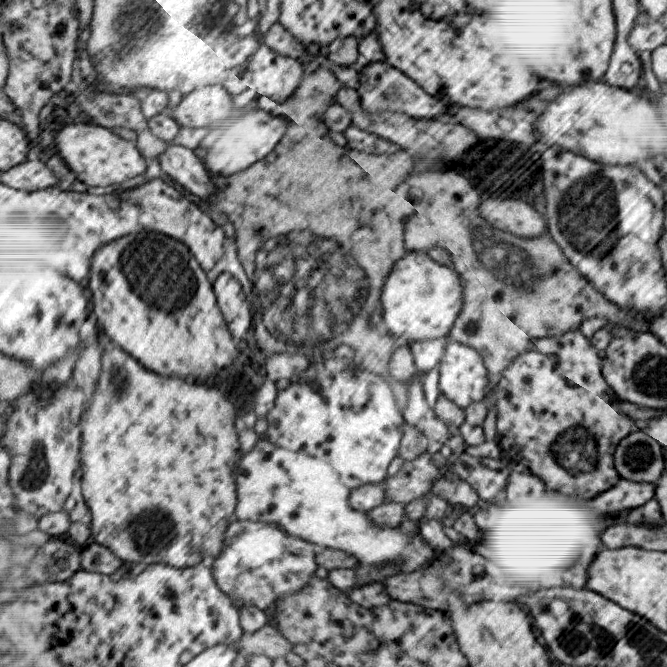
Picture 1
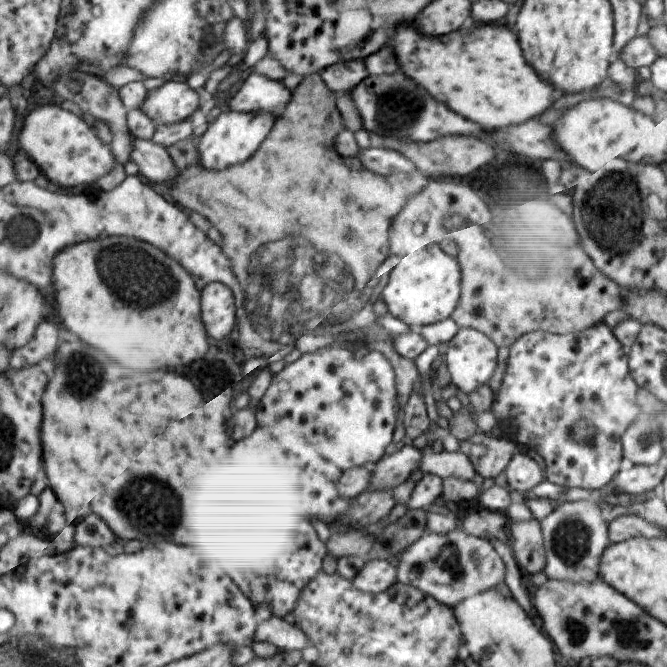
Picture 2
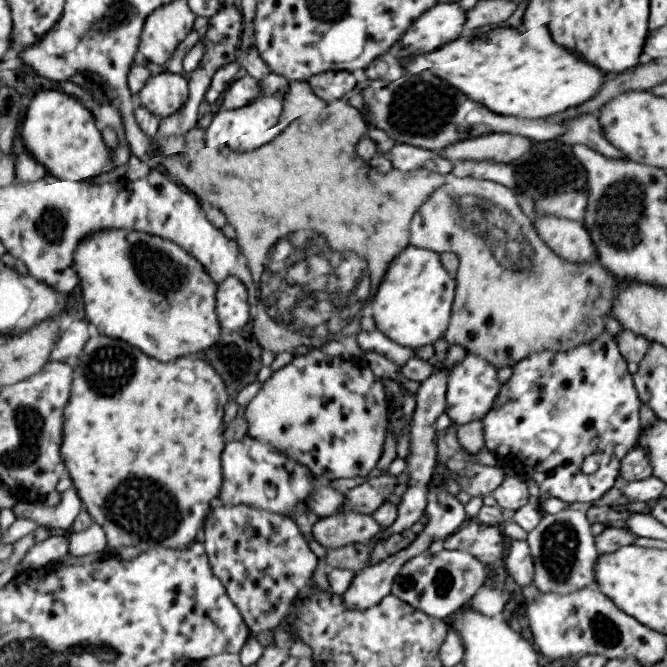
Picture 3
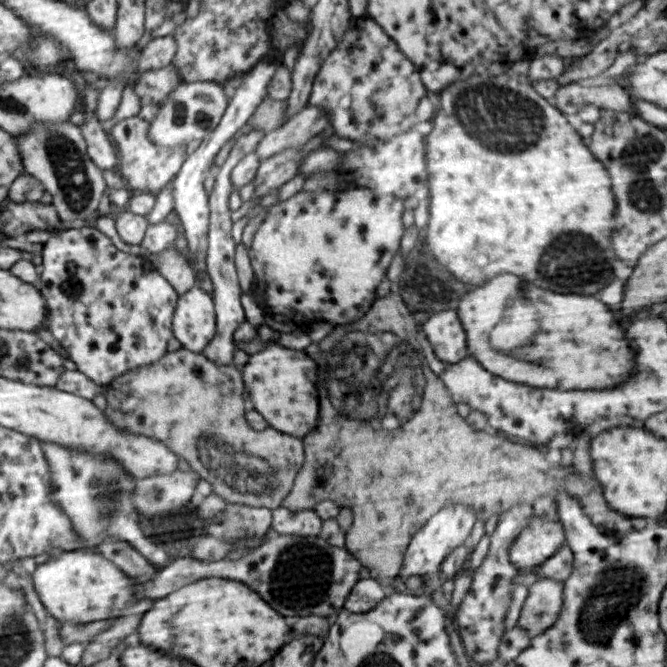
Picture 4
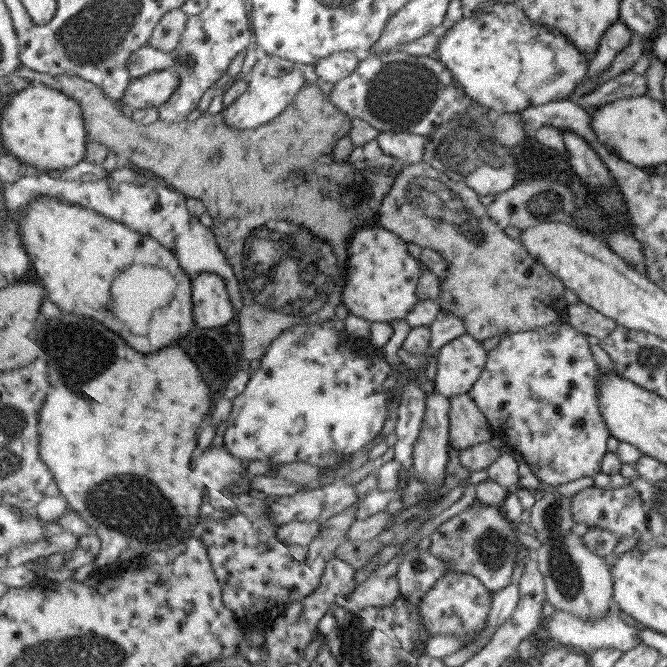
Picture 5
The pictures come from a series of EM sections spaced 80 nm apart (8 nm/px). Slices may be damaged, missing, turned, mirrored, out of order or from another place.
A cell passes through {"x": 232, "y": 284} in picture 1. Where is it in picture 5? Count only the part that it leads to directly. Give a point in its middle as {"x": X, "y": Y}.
{"x": 214, "y": 308}

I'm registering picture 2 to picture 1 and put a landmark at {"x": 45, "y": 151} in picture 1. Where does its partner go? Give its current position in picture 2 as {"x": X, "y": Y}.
{"x": 19, "y": 141}

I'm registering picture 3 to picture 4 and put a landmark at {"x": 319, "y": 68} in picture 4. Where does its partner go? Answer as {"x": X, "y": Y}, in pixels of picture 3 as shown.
{"x": 302, "y": 588}

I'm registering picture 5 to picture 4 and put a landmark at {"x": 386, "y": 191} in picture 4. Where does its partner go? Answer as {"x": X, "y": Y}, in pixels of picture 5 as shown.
{"x": 240, "y": 450}

